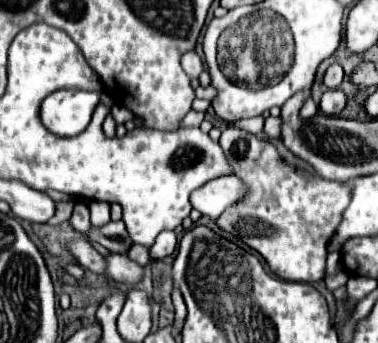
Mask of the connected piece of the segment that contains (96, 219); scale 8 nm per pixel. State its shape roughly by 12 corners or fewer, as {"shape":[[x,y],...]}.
{"shape":[[90,201],[92,225],[110,221],[110,205]]}

